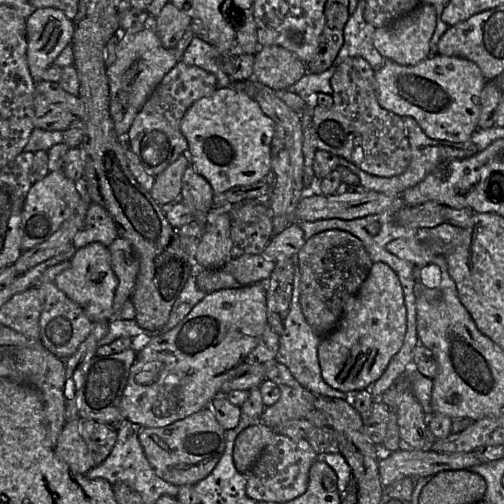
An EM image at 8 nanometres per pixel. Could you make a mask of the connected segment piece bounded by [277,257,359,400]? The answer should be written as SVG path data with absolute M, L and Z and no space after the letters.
M293 257L294 277L293 288L289 312L284 321L284 331L279 335L279 349L277 361L285 364L292 376L306 389L315 395L323 395L332 398L346 400L347 397L354 397L359 390L341 392L329 386L321 375L320 364L318 360L319 337L306 321L300 305L300 267L297 257Z

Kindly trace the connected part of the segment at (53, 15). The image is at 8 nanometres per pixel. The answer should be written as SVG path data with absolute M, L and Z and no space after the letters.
M37 8L26 20L27 63L37 83L62 50L71 44L74 24L63 11Z

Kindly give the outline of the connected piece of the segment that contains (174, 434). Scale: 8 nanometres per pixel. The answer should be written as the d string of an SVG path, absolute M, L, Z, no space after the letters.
M205 407L165 427L142 428L139 432L139 441L158 477L177 487L194 486L206 478L221 459L226 446L225 432L213 411Z

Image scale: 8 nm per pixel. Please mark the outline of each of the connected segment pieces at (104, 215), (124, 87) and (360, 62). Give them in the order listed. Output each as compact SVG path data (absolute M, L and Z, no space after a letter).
M91 203L84 226L73 238L75 250L99 242L108 247L119 237L117 227L110 214L99 204Z
M151 26L137 33L124 33L119 39L115 62L107 67L110 94L110 115L116 133L120 136L128 131L148 98L163 77L177 64L175 49L163 47Z
M348 57L336 66L330 83L333 89L331 107L319 106L314 104L314 99L309 99L316 149L345 158L375 176L402 174L411 160L408 137L402 117L378 103L375 70L362 57Z

